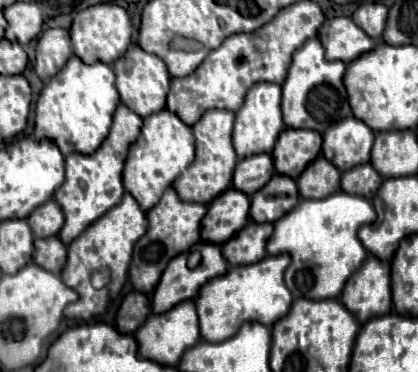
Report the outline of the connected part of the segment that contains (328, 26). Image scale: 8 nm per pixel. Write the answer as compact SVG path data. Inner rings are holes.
M341 16L325 22L319 28L319 40L325 48L329 60L351 62L357 56L369 52L375 46L375 40L367 36L351 18Z

